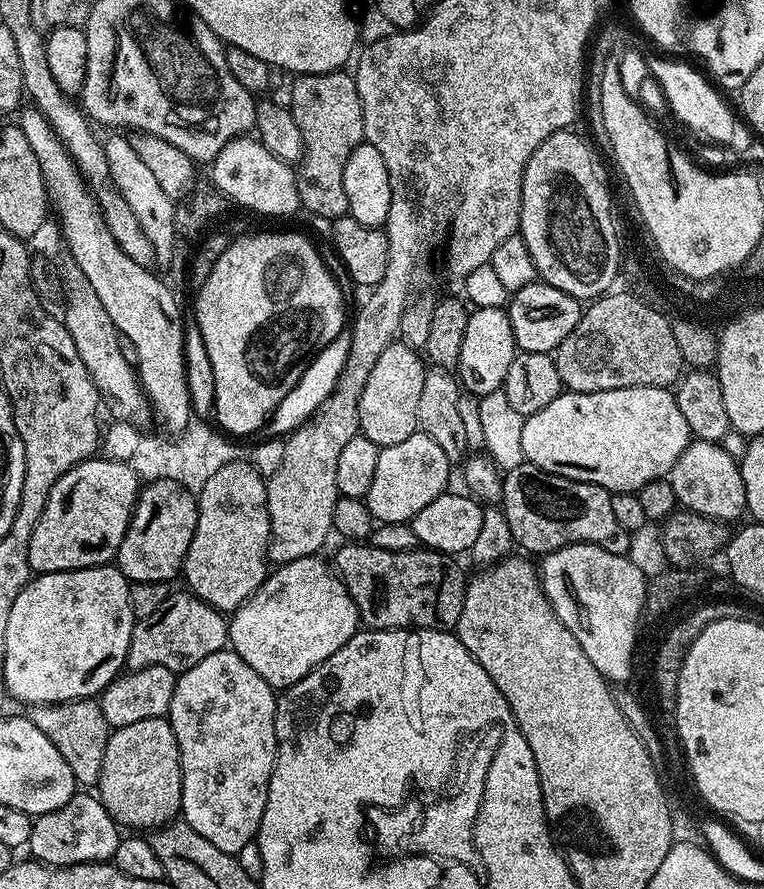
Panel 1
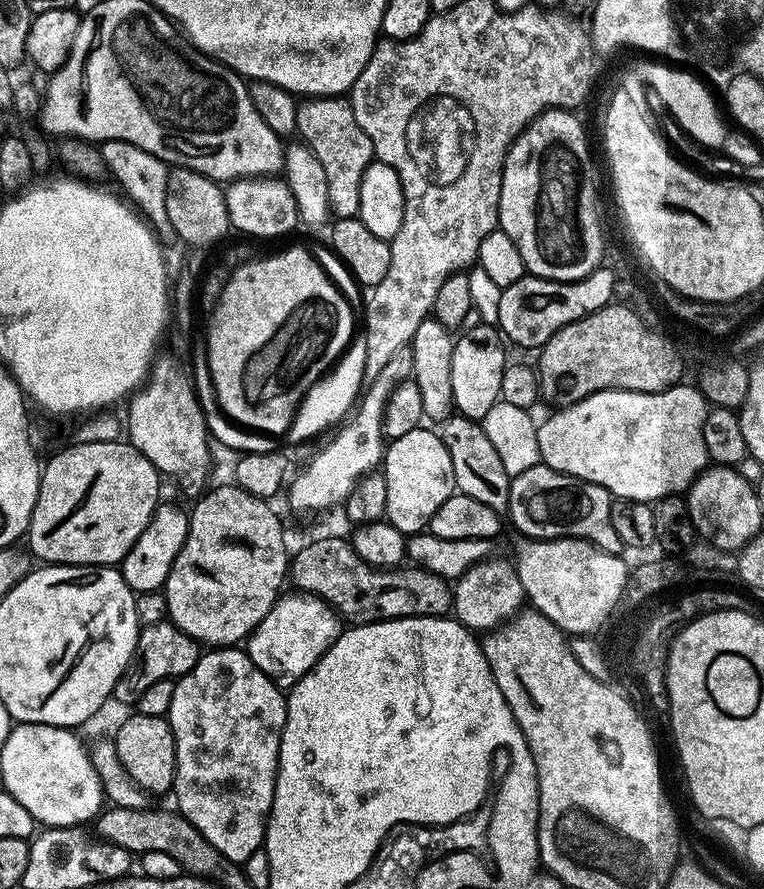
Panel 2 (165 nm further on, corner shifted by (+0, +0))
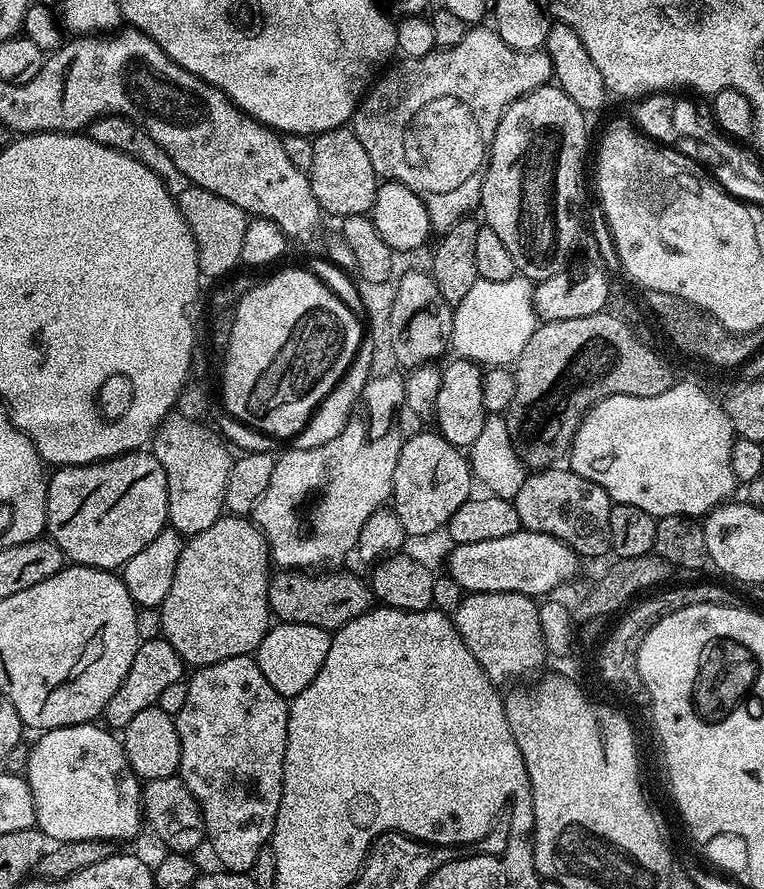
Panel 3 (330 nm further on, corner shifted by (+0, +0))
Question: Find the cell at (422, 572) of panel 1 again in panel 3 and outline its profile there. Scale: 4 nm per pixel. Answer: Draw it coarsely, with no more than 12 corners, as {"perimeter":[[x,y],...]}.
{"perimeter":[[277,571],[271,615],[335,630],[373,607],[352,572]]}

